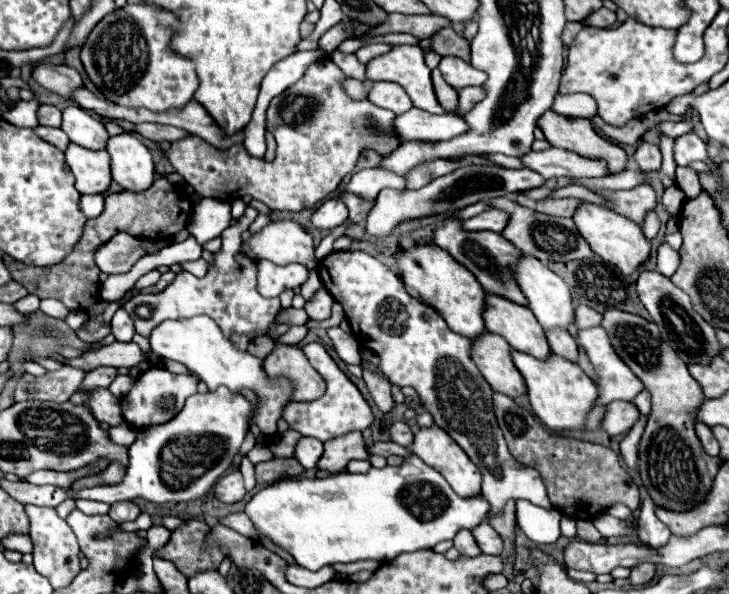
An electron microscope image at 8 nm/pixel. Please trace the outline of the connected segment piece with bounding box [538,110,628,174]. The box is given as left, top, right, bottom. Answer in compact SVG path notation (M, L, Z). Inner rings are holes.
M550 110L538 120L538 126L552 146L590 156L590 160L606 160L610 174L626 170L626 152L618 144L600 138L586 118L566 118Z

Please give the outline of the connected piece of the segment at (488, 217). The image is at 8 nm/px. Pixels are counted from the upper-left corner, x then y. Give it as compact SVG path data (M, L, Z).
M490 208L490 210L484 210L480 212L478 216L470 218L470 220L464 220L462 222L462 228L466 232L478 232L478 230L492 230L492 232L502 232L502 228L506 226L506 220L508 220L508 214L502 212L502 210L496 210L496 208Z

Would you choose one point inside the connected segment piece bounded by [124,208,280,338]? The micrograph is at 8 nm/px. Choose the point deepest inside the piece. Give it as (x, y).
(228, 294)

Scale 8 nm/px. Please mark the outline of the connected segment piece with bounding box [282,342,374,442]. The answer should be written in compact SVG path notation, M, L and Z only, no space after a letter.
M312 342L312 344L304 346L304 354L310 360L310 364L314 366L314 370L324 378L324 382L328 384L328 390L320 400L314 400L314 402L290 402L282 412L282 418L288 422L288 426L292 430L300 432L302 436L312 436L322 442L344 436L354 430L362 432L362 430L370 428L370 424L374 422L370 404L364 400L364 396L354 386L354 382L336 366L336 362L330 358L326 348L322 344Z

